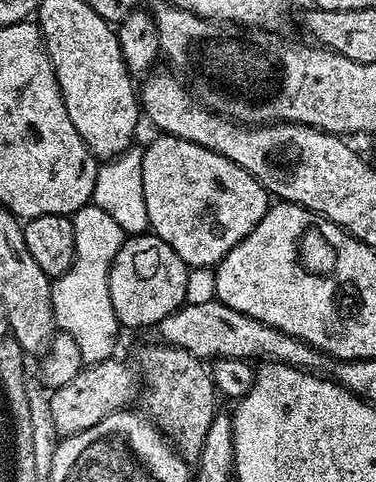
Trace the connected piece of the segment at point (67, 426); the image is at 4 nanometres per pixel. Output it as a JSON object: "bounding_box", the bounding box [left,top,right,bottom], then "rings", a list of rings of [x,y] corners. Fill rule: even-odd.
{"bounding_box":[48,357,141,437],"rings":[[[114,357],[109,360],[103,360],[99,364],[84,366],[73,379],[69,379],[68,383],[54,388],[48,401],[56,434],[64,437],[87,430],[89,427],[93,427],[94,424],[99,423],[101,419],[105,419],[110,414],[116,413],[125,406],[128,406],[131,403],[130,400],[134,396],[135,398],[138,396],[141,385],[138,370],[132,364],[129,366],[119,360]]]}

